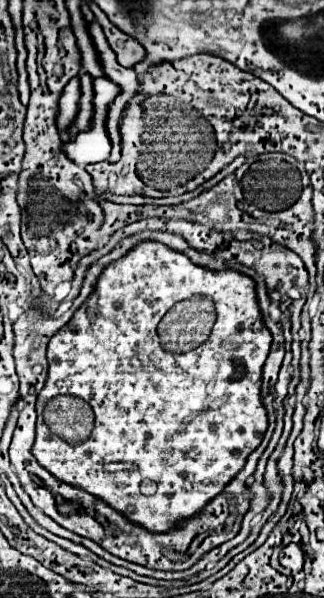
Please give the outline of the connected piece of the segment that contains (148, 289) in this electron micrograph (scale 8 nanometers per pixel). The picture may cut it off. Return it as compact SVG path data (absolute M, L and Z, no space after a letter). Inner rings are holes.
M144 240L102 270L98 278L96 308L88 312L86 306L80 306L70 322L52 336L48 344L48 378L36 402L38 422L32 454L38 464L60 482L82 488L100 498L126 520L150 532L164 534L174 530L186 520L198 516L206 504L234 480L234 474L242 470L246 458L260 446L268 428L260 388L262 366L270 352L270 344L272 334L262 320L256 282L250 276L238 270L210 270L198 266L186 254L172 250L166 244ZM194 294L210 296L216 304L218 318L210 338L192 352L180 356L164 352L162 346L154 346L156 324L166 310ZM66 392L76 394L94 408L94 430L82 444L68 444L42 426L42 410L46 402L56 394ZM116 464L130 464L132 468L116 472L116 468L112 468Z

